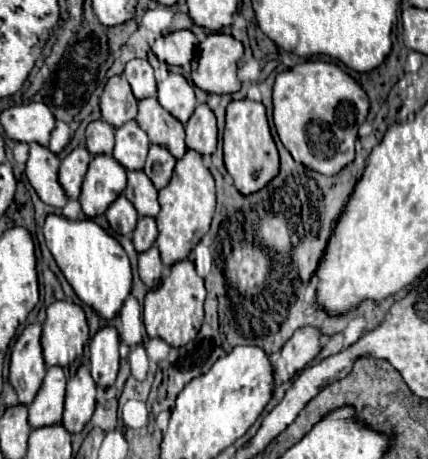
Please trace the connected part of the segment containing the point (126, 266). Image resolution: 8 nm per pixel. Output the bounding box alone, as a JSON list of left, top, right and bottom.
[44,214,132,320]

